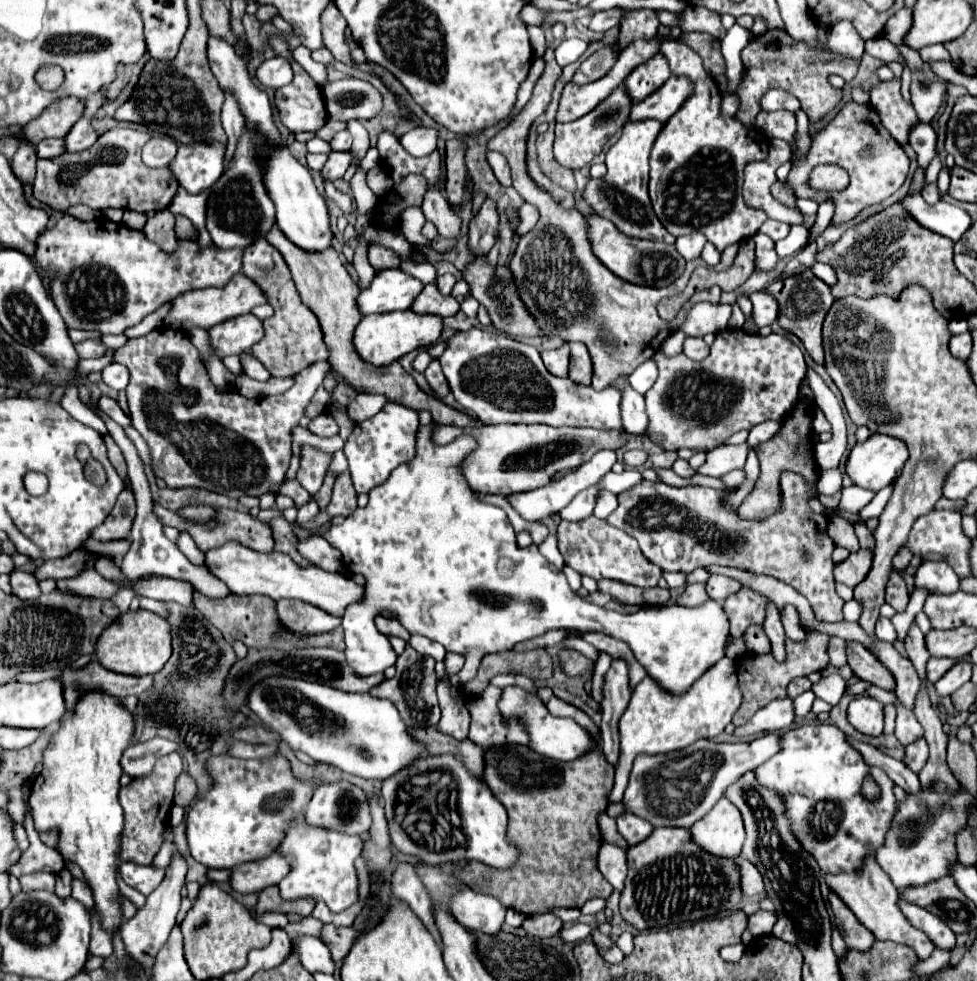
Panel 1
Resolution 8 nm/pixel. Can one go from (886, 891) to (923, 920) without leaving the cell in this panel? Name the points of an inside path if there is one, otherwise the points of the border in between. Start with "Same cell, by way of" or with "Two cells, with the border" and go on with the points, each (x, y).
Two cells, with the border (899, 899), (899, 907), (902, 909), (903, 915), (906, 916), (915, 928), (922, 930), (934, 942), (935, 949)

